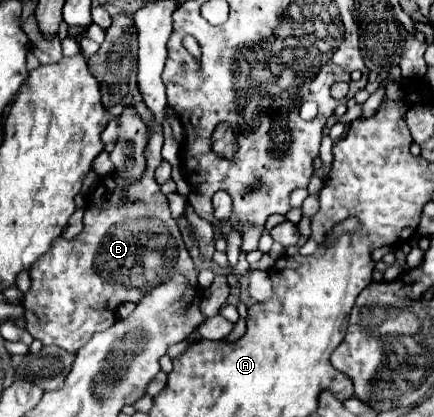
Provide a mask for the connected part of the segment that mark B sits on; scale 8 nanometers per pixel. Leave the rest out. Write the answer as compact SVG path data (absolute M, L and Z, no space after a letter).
M149 129L147 147L145 147L145 171L139 179L127 179L123 175L107 175L99 181L95 191L89 197L85 207L85 227L81 235L67 241L59 237L49 255L41 257L31 269L31 289L25 293L23 307L25 307L25 321L27 331L33 339L39 339L43 345L57 345L69 353L77 353L85 341L95 331L109 329L117 321L117 307L123 303L139 303L153 287L159 283L171 281L175 275L183 275L189 287L197 285L197 271L193 267L191 255L185 249L183 237L179 233L177 221L171 217L167 197L159 191L153 175L157 165L163 161L161 147L163 147L163 133Z

